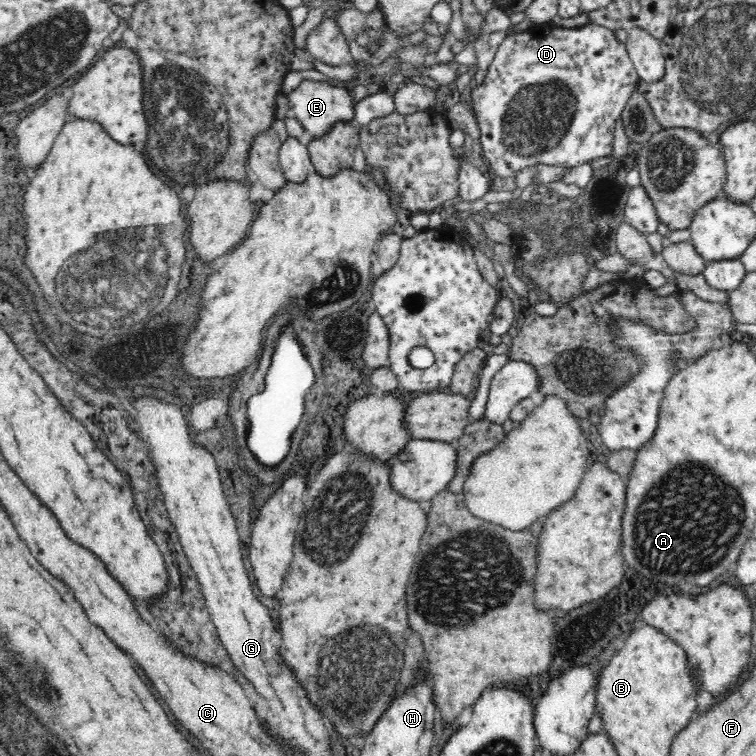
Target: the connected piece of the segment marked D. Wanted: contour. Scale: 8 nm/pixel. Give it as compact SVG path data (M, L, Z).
M550 22L548 23L540 23L540 24L533 24L529 27L526 31L522 31L520 33L514 33L513 35L508 35L503 41L502 44L498 47L496 51L494 60L492 64L486 69L486 76L485 79L478 84L478 86L471 91L471 103L473 107L473 112L475 113L475 117L477 118L477 123L479 126L480 136L479 142L483 148L483 154L486 157L486 160L489 162L489 170L490 170L490 177L499 176L500 178L510 178L510 176L516 176L519 170L522 168L528 168L528 166L536 166L537 164L549 164L550 166L566 166L568 168L572 168L584 163L589 163L591 160L595 158L600 158L602 156L610 156L613 152L613 138L614 138L614 125L616 124L616 120L620 118L624 107L626 106L628 100L632 96L632 93L639 88L639 84L641 82L640 77L637 76L636 69L633 66L633 62L629 58L629 54L627 48L625 47L624 43L621 43L618 39L616 39L616 35L614 35L615 31L607 29L606 27L588 23L587 25L580 25L579 27L574 28L564 28L564 27L552 27Z

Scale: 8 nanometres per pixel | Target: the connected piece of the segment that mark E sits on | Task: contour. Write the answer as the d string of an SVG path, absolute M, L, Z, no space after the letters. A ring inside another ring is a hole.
M304 80L296 90L286 94L286 99L288 99L291 115L300 121L307 139L322 136L336 123L352 122L354 119L354 99L350 95L350 90L329 80L320 82Z

